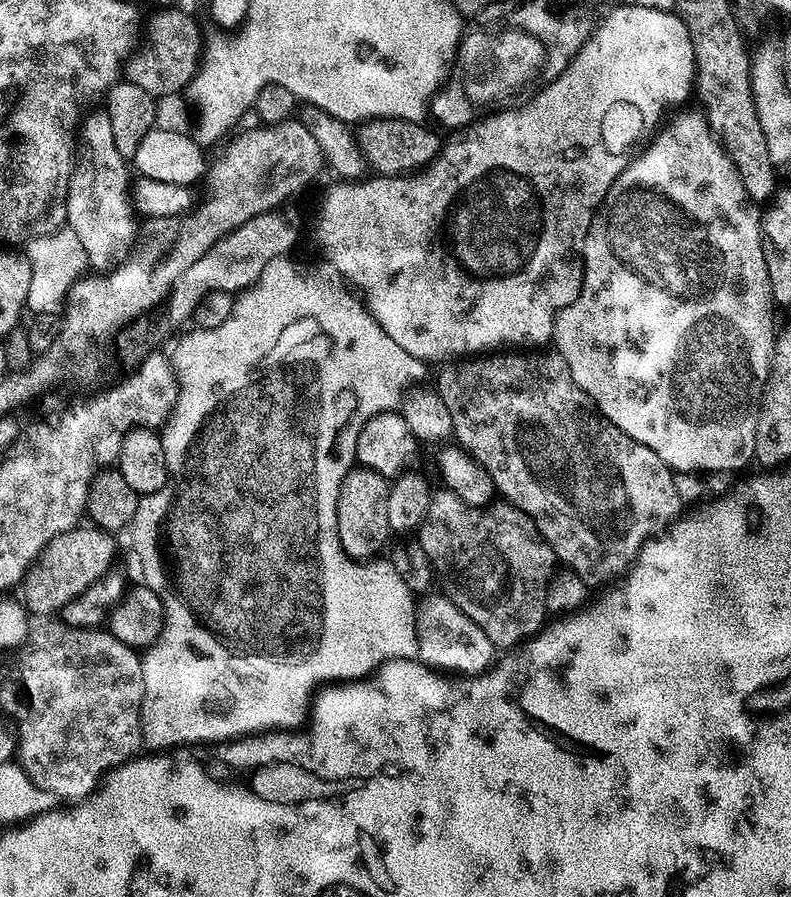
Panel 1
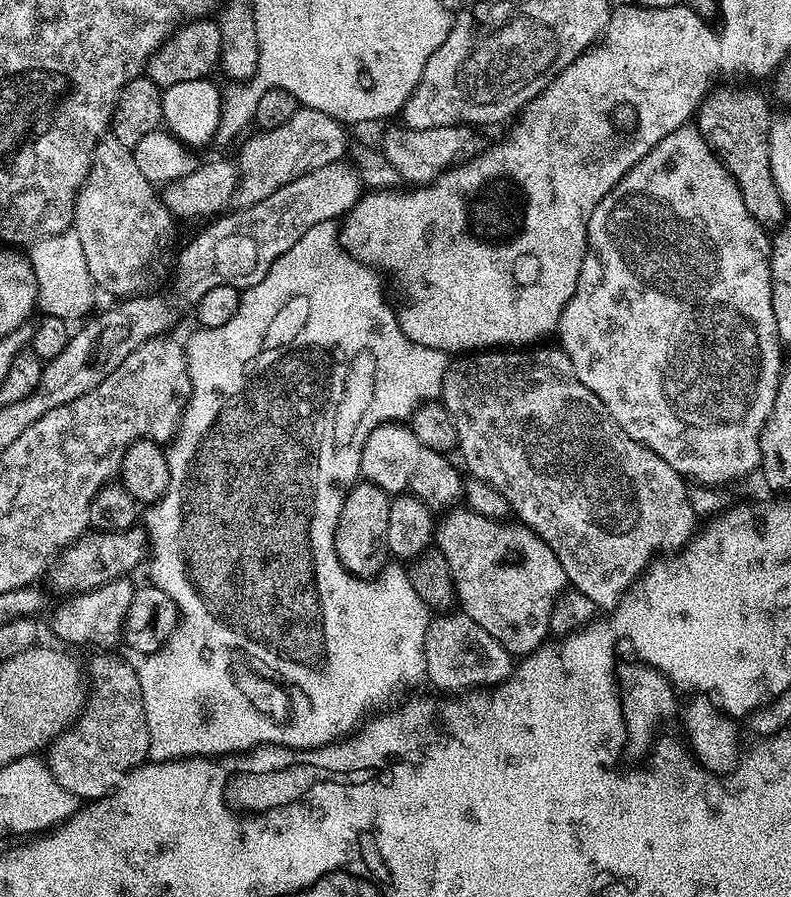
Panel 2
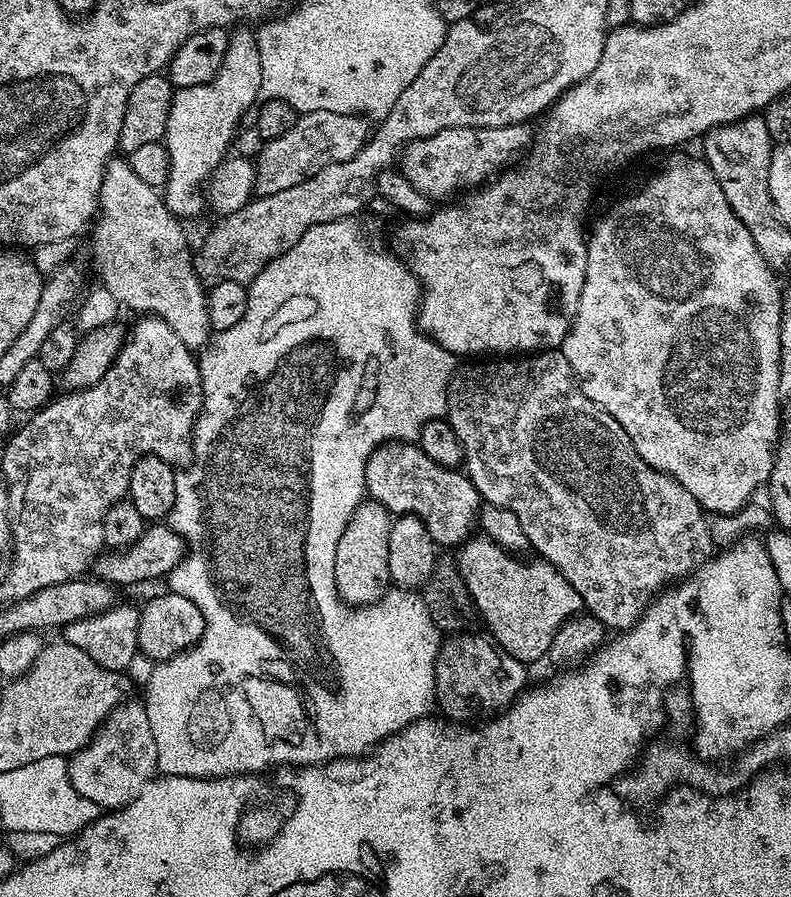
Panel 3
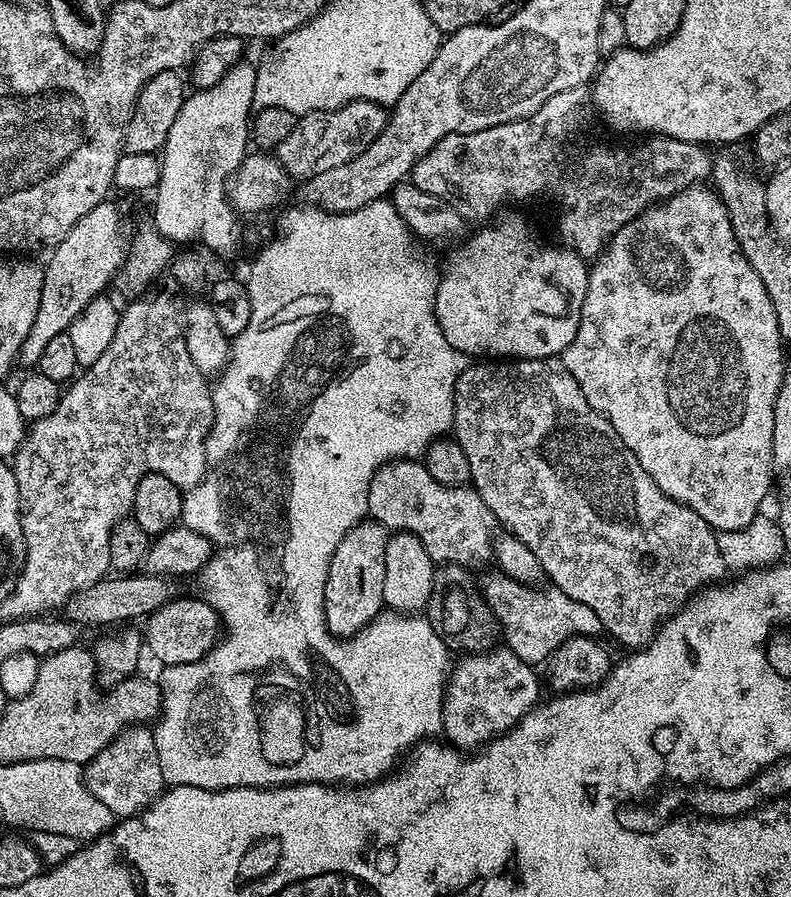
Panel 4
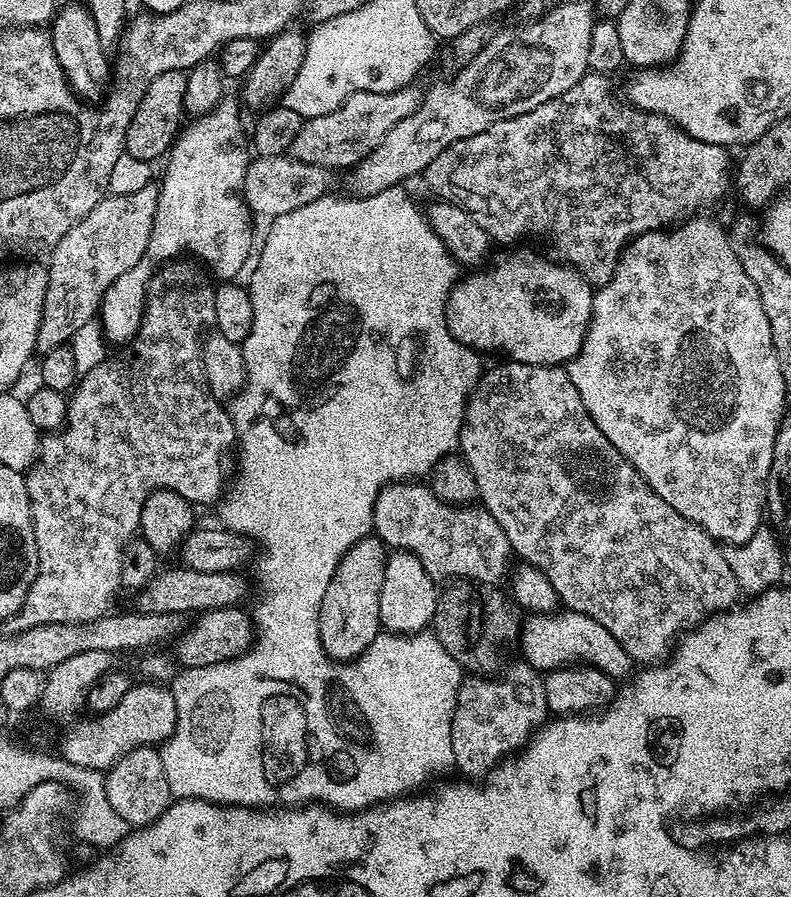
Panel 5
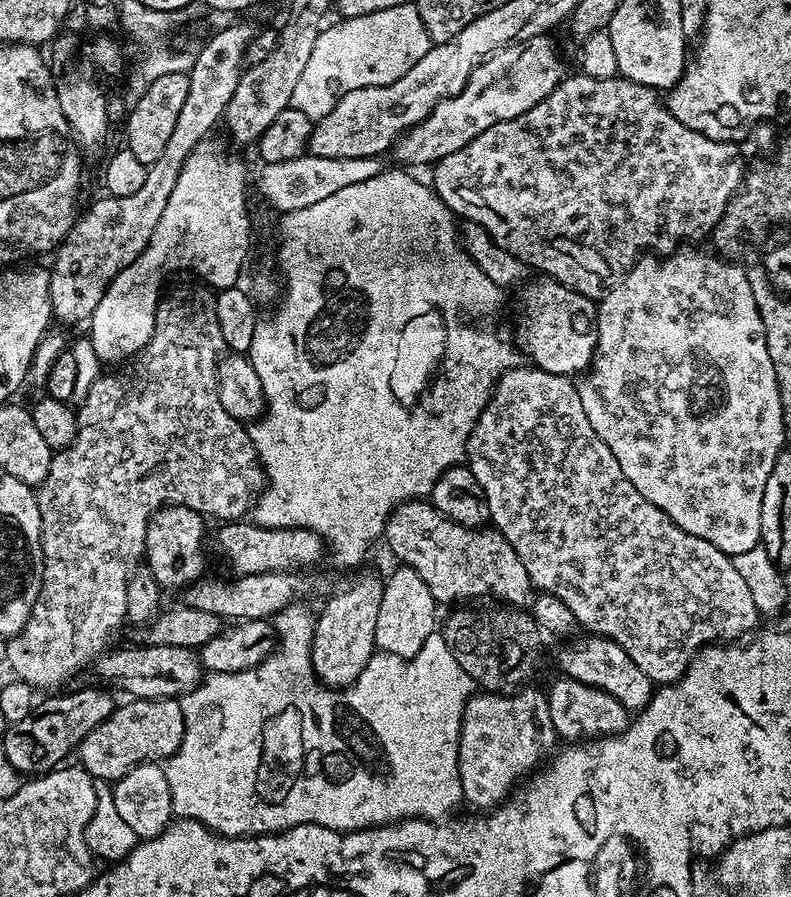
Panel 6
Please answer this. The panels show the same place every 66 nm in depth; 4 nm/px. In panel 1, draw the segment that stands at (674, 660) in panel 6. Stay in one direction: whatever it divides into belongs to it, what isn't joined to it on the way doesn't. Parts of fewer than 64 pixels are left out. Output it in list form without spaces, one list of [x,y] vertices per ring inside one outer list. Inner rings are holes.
[[[500,350],[495,354],[476,354],[471,358],[460,358],[455,362],[448,362],[443,365],[444,368],[440,372],[440,377],[434,381],[434,387],[437,392],[439,392],[442,402],[446,402],[446,410],[450,410],[450,418],[452,419],[452,430],[455,439],[459,442],[461,447],[467,450],[474,457],[477,464],[481,464],[485,470],[490,474],[490,478],[494,482],[497,493],[507,503],[513,504],[516,508],[520,508],[525,514],[530,517],[532,521],[536,523],[536,529],[542,534],[542,538],[547,542],[552,548],[552,553],[563,564],[565,569],[576,572],[580,581],[589,586],[595,586],[595,584],[604,584],[600,586],[608,586],[613,583],[621,574],[628,571],[632,567],[632,561],[636,559],[636,556],[640,553],[640,547],[644,545],[647,540],[651,540],[663,533],[665,529],[676,523],[678,517],[682,512],[682,503],[678,496],[677,487],[675,485],[675,478],[673,469],[668,467],[666,462],[662,462],[662,458],[658,458],[658,454],[654,454],[654,450],[650,450],[650,446],[642,446],[634,438],[628,436],[618,428],[610,420],[610,418],[604,416],[600,413],[600,407],[593,402],[590,398],[590,394],[586,394],[586,390],[582,390],[582,386],[578,386],[578,382],[574,382],[574,374],[570,374],[570,366],[566,366],[566,358],[562,358],[562,354],[555,350],[549,350],[549,352],[544,352],[548,350]]]

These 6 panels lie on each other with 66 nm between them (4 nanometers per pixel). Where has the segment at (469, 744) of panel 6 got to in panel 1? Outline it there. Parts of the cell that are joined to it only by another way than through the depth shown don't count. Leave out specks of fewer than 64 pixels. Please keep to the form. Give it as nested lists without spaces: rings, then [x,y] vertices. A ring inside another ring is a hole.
[[[428,594],[416,606],[416,637],[418,656],[428,667],[445,674],[460,676],[479,676],[494,664],[494,645],[479,626],[447,595]],[[424,600],[424,601],[423,601]]]

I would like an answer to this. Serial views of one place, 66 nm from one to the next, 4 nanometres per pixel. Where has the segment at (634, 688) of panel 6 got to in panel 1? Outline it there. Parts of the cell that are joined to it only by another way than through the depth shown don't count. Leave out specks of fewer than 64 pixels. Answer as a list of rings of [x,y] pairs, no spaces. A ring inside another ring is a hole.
[[[440,490],[431,497],[431,504],[429,506],[428,513],[424,518],[423,524],[418,529],[418,546],[428,556],[428,563],[444,579],[443,591],[446,593],[448,599],[453,600],[458,606],[458,610],[462,610],[462,614],[469,616],[479,628],[484,631],[486,638],[490,638],[490,642],[497,649],[500,650],[512,650],[517,646],[524,643],[525,640],[536,635],[546,623],[546,617],[549,615],[548,611],[548,588],[552,582],[554,573],[558,568],[558,561],[552,548],[542,538],[540,531],[536,529],[536,523],[528,517],[525,512],[520,508],[516,508],[513,504],[507,502],[493,502],[483,508],[475,508],[474,506],[467,504],[447,490]]]

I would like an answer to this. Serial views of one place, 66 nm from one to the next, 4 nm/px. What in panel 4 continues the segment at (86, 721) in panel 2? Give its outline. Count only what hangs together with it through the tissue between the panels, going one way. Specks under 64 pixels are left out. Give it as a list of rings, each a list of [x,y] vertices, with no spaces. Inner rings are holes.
[[[133,724],[122,729],[116,739],[110,741],[86,765],[84,781],[94,798],[108,806],[116,818],[137,816],[149,808],[166,788],[162,778],[162,762],[158,762],[155,731],[144,724]]]

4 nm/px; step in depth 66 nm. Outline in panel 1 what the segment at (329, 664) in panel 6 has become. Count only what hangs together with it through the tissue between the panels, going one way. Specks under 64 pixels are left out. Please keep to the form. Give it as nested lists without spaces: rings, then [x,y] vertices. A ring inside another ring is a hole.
[[[354,466],[346,474],[340,487],[338,510],[336,511],[336,529],[340,544],[347,556],[357,562],[375,557],[376,552],[390,537],[387,518],[387,498],[390,480],[363,466]]]

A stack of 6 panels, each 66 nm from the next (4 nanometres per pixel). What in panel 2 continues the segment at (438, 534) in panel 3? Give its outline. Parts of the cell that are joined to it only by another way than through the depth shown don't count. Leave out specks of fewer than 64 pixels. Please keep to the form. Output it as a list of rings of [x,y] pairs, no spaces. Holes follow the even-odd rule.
[[[404,422],[383,424],[375,428],[362,446],[360,475],[367,483],[389,494],[407,494],[428,505],[432,510],[447,509],[461,499],[465,481],[460,480],[461,469],[448,461],[447,455],[432,452],[412,433]]]

